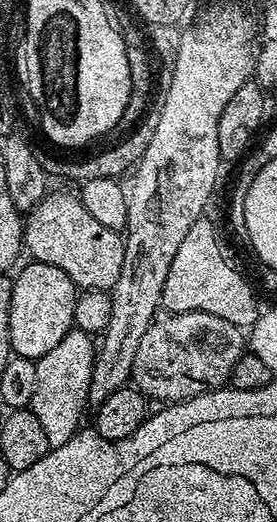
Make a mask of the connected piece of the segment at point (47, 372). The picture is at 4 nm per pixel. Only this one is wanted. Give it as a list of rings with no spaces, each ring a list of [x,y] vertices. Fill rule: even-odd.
[[[72,328],[48,355],[36,361],[36,391],[29,403],[30,412],[40,419],[44,427],[44,436],[48,438],[51,449],[68,443],[79,432],[82,412],[88,409],[92,367],[96,356],[96,341],[93,336],[79,329]]]

